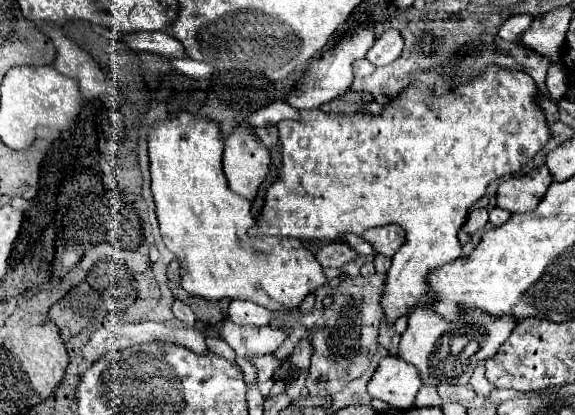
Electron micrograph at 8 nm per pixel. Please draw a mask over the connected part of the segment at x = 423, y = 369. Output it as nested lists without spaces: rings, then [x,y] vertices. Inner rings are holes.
[[[432,300],[422,302],[408,316],[408,328],[400,338],[398,356],[420,370],[422,384],[466,386],[478,362],[492,358],[500,350],[500,344],[504,344],[504,340],[516,328],[516,324],[516,316],[488,316],[488,312],[478,308],[464,308],[456,322],[448,322],[434,310]]]

